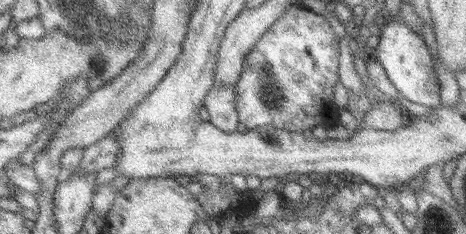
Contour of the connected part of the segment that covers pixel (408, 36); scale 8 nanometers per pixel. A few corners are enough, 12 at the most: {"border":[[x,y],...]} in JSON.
{"border":[[381,20],[369,54],[400,98],[440,107],[437,72],[422,37]]}

